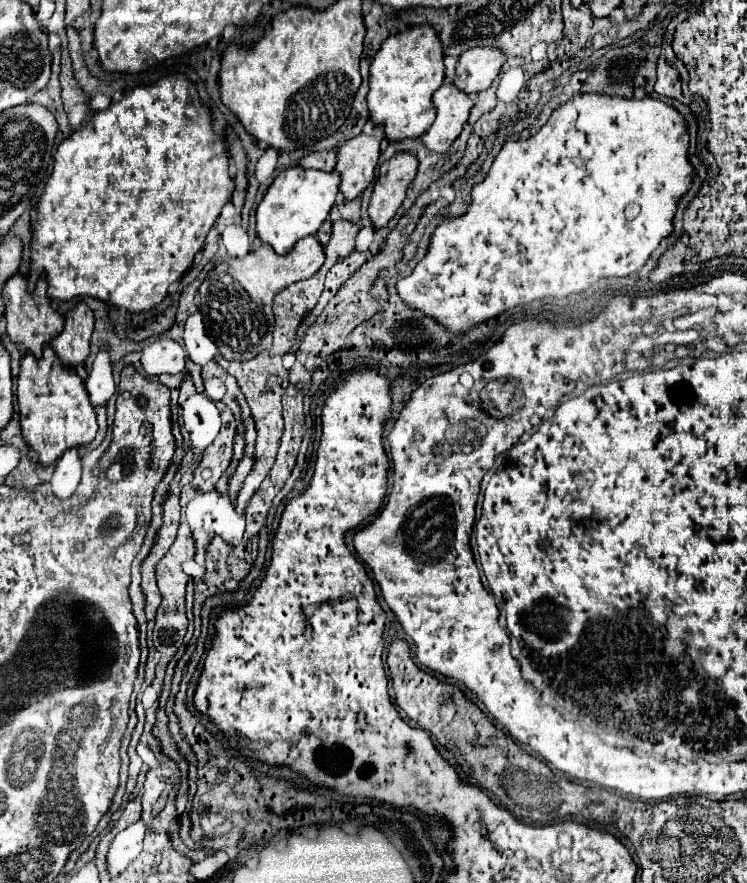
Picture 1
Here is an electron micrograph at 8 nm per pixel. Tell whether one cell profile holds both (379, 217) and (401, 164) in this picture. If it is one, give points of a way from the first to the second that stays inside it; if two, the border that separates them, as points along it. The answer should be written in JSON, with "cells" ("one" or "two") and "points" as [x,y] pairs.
{"cells":"one","points":[[390,188]]}

